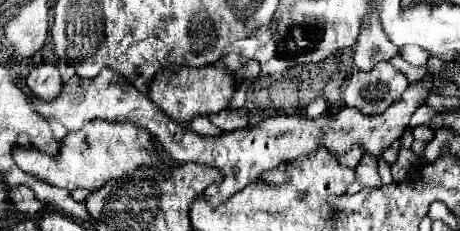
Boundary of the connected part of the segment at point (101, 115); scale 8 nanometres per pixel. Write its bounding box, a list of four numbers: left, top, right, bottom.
[34,70,434,202]

